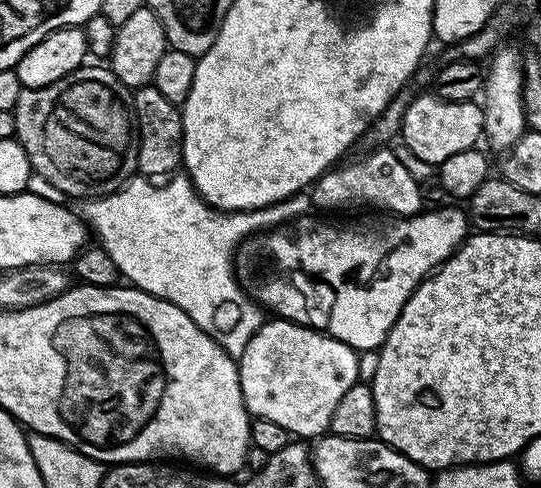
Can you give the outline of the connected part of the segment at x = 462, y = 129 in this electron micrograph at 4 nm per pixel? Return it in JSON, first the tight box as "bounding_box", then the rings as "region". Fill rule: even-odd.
{"bounding_box":[400,94,485,166],"region":[[[436,94],[429,96],[414,95],[412,102],[407,106],[401,123],[400,139],[405,139],[409,152],[417,160],[425,164],[440,166],[445,159],[459,151],[474,147],[482,139],[485,127],[483,126],[483,108],[480,103],[464,100],[451,102],[442,100]]]}

